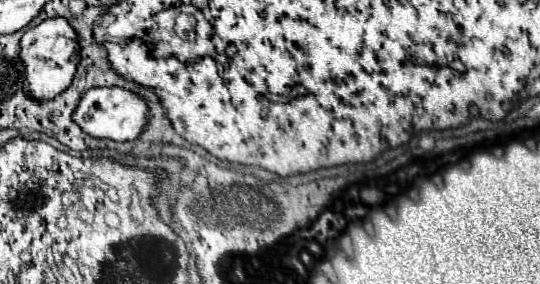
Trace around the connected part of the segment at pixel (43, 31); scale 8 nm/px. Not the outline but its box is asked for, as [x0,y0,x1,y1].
[21,17,81,101]

